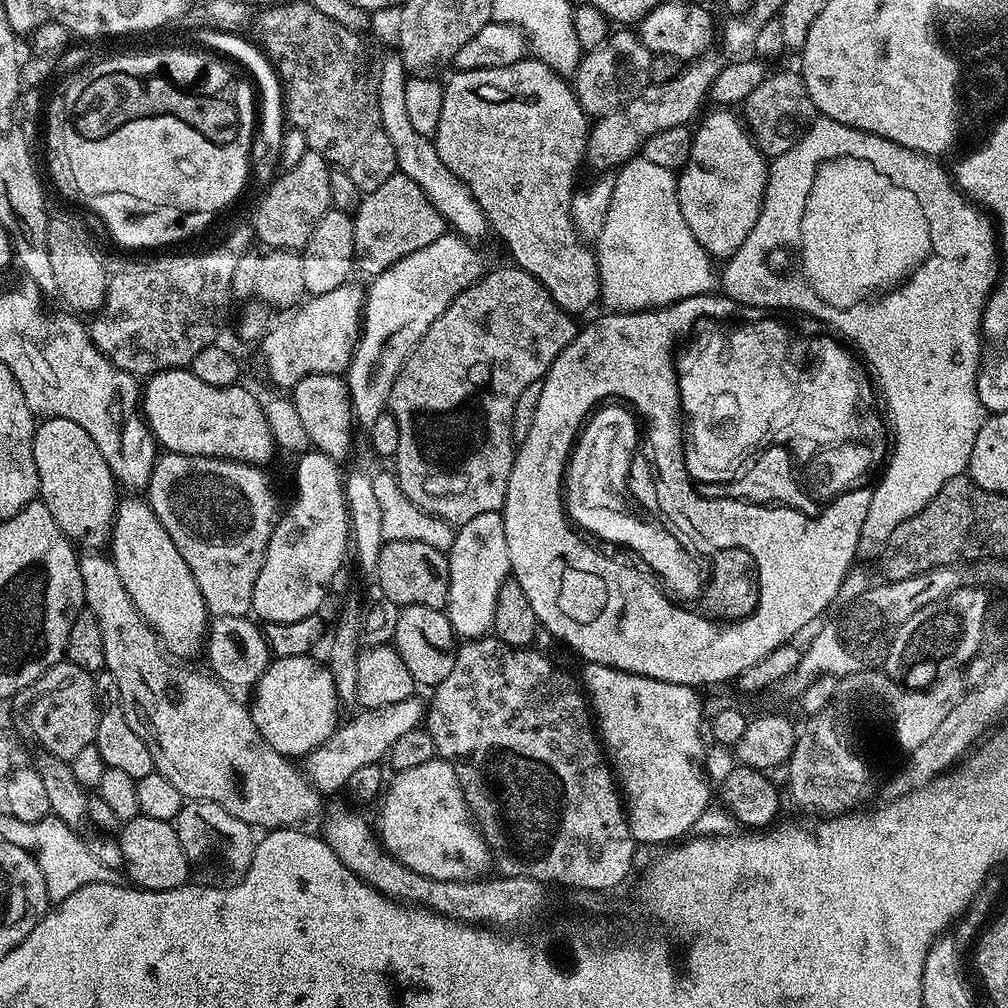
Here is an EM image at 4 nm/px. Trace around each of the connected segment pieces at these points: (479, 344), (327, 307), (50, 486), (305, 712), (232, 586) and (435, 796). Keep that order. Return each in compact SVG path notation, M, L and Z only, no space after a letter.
M515 266L485 271L426 330L418 346L406 358L390 390L387 411L398 422L398 450L394 475L402 494L431 516L459 526L478 514L500 512L510 482L510 470L518 445L512 437L514 402L526 386L539 384L554 358L570 346L578 324L526 270Z
M349 282L338 286L338 290L330 290L330 294L308 296L288 314L293 316L286 317L281 324L273 323L258 344L269 378L278 387L290 390L310 374L340 376L347 373L348 363L356 352L356 341L360 339L364 293L363 287Z
M70 418L41 419L34 434L34 466L38 466L38 482L40 483L39 499L44 501L46 510L54 514L54 522L64 531L64 535L73 545L85 544L85 549L100 550L109 543L112 535L112 522L116 519L118 481L113 476L106 458L102 458L102 450L94 446L94 438L78 426L78 422L70 422Z
M309 654L298 658L276 658L269 663L251 693L250 711L254 726L274 750L289 758L303 758L313 752L338 726L336 715L342 705L336 696L331 671Z
M164 452L159 457L150 474L150 482L146 489L146 499L154 514L162 522L166 534L178 546L178 554L186 558L186 566L190 566L190 574L194 574L194 582L198 582L198 590L202 590L202 598L206 602L209 613L212 616L248 616L252 612L252 595L254 594L254 582L258 582L258 570L262 570L264 555L270 542L270 534L274 530L277 519L282 511L282 500L272 485L272 480L263 472L264 468L255 464L244 464L238 460L219 460L209 456L187 456L177 452Z
M439 758L425 762L422 766L413 766L411 770L402 770L396 772L391 777L390 783L387 785L386 793L383 795L382 804L384 806L380 810L380 828L378 824L378 839L385 852L388 852L398 862L402 862L402 866L406 866L412 872L422 874L426 878L434 878L435 880L465 880L472 881L483 877L489 867L493 867L494 861L487 840L484 838L484 833L480 831L468 806L468 799L464 797L464 787L458 782L458 774L454 774L454 766L448 763L447 760Z

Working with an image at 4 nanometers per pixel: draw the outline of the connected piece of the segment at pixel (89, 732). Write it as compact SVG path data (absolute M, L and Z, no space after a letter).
M67 662L55 664L42 678L35 680L29 688L24 688L16 696L11 697L10 704L18 715L24 719L26 727L32 731L32 736L41 744L43 751L59 760L69 762L74 754L79 754L86 746L95 744L98 730L98 709L96 708L96 682L93 673L82 670Z

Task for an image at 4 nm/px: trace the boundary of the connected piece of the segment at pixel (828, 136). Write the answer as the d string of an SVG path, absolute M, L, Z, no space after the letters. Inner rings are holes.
M825 116L813 119L804 137L793 148L769 163L766 194L762 210L758 214L758 222L754 222L754 230L750 230L746 242L738 246L736 253L722 268L723 295L737 300L749 310L797 308L798 311L837 328L845 341L853 340L848 342L854 345L855 351L863 357L871 375L878 381L878 388L894 429L894 443L888 469L870 498L870 510L866 510L866 522L862 522L862 534L858 534L856 555L860 558L879 557L881 548L898 525L921 512L926 502L930 502L930 498L934 498L934 494L938 494L938 490L942 490L942 486L950 482L950 478L967 473L970 450L974 450L974 438L978 438L978 430L986 419L986 410L976 393L976 375L982 355L980 323L984 317L988 295L998 283L998 232L988 213L973 204L956 187L949 169L947 172L940 163L939 159L927 156L924 152L915 152L906 146L898 146L898 142L890 142L881 136L842 126L842 122L834 122Z

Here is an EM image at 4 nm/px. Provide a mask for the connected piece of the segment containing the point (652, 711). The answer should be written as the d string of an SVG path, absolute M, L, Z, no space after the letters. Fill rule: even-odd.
M585 663L583 667L582 688L590 705L599 739L606 749L606 759L622 789L628 825L637 845L668 846L687 837L695 829L698 818L709 811L708 799L714 796L713 789L712 792L708 789L708 772L704 769L706 749L698 738L698 726L702 717L701 693L690 686L658 682L658 678L646 678L601 664Z

